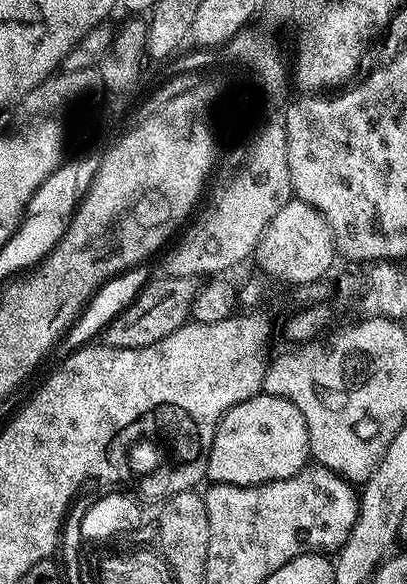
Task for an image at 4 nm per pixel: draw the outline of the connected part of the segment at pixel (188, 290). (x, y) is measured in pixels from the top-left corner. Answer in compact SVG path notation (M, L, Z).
M173 275L169 279L153 279L142 286L132 303L124 307L103 332L103 343L107 347L123 349L139 349L147 345L155 345L155 341L163 341L163 337L171 337L175 329L190 322L193 314L193 302L197 297L199 283L196 278L184 275Z

